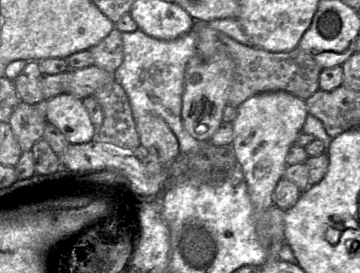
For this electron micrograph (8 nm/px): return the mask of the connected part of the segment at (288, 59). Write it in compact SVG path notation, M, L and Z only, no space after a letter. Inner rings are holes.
M195 22L191 30L196 35L197 54L204 60L216 54L225 54L233 62L233 74L228 105L240 106L248 98L266 92L285 91L307 100L319 90L322 67L306 51L296 48L289 52L268 52L255 46L246 46L207 24Z

